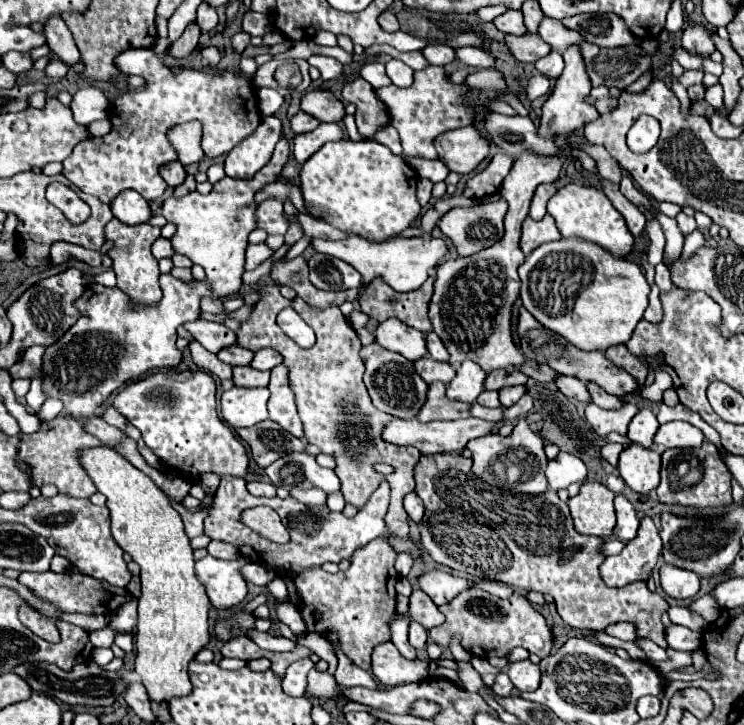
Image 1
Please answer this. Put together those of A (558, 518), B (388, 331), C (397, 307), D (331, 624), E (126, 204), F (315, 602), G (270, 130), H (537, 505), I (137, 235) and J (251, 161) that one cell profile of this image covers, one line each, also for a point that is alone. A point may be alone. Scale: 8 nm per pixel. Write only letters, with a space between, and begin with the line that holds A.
A H
B
C
D F
E
G J
I

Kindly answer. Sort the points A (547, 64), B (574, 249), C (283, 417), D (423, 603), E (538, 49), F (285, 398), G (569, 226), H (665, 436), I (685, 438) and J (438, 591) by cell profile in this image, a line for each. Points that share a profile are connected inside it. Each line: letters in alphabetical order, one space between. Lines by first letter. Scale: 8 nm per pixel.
A
B
C F
D
E
G
H I
J

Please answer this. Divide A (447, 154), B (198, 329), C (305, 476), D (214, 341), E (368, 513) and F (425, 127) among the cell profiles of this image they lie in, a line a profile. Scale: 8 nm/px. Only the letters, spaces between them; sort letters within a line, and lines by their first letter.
A
B D
C
E
F

